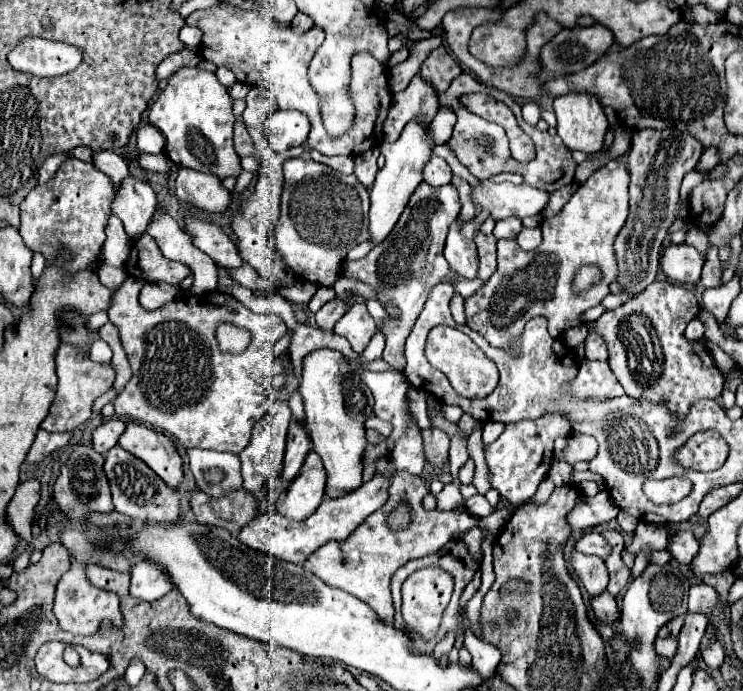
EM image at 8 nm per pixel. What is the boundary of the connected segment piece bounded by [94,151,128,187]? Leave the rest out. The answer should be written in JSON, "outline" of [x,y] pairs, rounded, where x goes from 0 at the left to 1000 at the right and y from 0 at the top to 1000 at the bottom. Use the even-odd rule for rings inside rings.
{"outline":[[[132,219],[127,221],[127,239],[137,247],[137,250],[145,250],[153,262],[153,271],[164,262],[164,256],[172,253],[172,242],[170,236],[164,233],[162,224],[156,224],[153,219]]]}

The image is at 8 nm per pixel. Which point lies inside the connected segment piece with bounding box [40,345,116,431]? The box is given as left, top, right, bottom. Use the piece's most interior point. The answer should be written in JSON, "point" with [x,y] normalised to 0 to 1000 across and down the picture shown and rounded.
{"point":[108,551]}

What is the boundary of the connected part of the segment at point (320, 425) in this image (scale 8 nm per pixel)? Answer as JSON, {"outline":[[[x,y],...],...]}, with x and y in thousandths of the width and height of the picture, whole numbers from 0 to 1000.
{"outline":[[[428,505],[409,517],[404,569],[409,575],[412,615],[441,685],[439,716],[444,722],[463,719],[487,702],[487,661],[495,644],[490,609],[501,601],[503,575],[501,566],[487,554],[485,543],[474,537],[460,511],[447,505]]]}

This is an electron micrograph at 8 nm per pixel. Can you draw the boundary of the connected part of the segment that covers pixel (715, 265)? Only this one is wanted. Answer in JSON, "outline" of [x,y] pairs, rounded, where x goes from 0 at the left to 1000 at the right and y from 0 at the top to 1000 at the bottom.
{"outline":[[[953,349],[953,375],[950,375],[950,384],[945,389],[945,398],[942,398],[942,407],[948,415],[966,415],[969,412],[969,381],[966,381],[966,360],[964,355],[958,355]]]}

